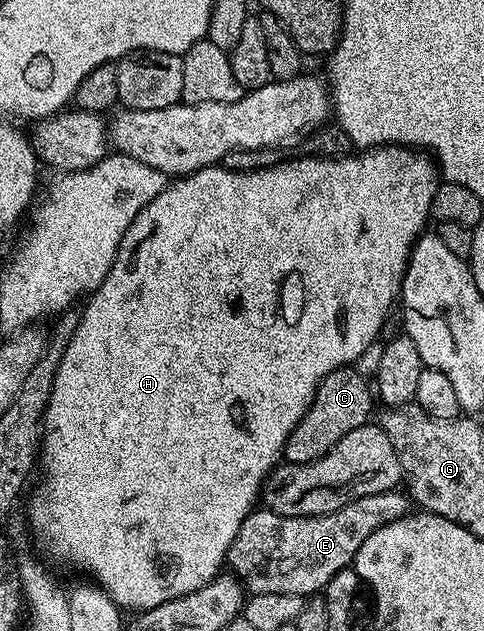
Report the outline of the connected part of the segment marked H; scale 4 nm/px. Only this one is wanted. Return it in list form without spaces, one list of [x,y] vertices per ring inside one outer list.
[[[394,145],[363,149],[358,153],[341,155],[338,159],[307,153],[304,159],[287,159],[284,163],[275,161],[270,167],[262,167],[256,171],[230,171],[228,167],[212,165],[203,167],[200,171],[194,171],[191,175],[184,175],[168,182],[167,188],[161,193],[157,193],[157,197],[153,197],[153,201],[149,201],[149,205],[145,205],[145,209],[141,209],[141,213],[137,213],[133,225],[129,225],[105,281],[101,281],[98,289],[92,291],[84,302],[88,303],[84,305],[83,311],[81,310],[77,329],[63,350],[63,356],[53,381],[51,396],[47,402],[47,411],[43,415],[43,438],[41,440],[43,480],[40,481],[39,488],[32,493],[31,500],[27,503],[27,519],[31,522],[31,531],[35,534],[36,541],[43,546],[42,554],[48,560],[56,559],[59,563],[72,563],[73,566],[88,571],[92,575],[88,576],[106,591],[107,596],[120,609],[127,610],[128,607],[131,613],[142,613],[157,605],[165,605],[165,601],[173,601],[177,597],[193,593],[220,574],[224,570],[233,537],[237,537],[245,517],[256,510],[261,499],[263,482],[267,480],[267,474],[274,467],[279,466],[283,459],[285,445],[289,441],[293,429],[301,421],[301,417],[305,417],[305,413],[317,393],[319,382],[329,373],[336,371],[338,367],[349,367],[355,364],[357,357],[361,357],[361,353],[365,353],[365,349],[369,349],[369,345],[373,345],[379,339],[382,321],[393,310],[400,298],[403,274],[407,268],[413,245],[418,241],[420,235],[424,234],[426,227],[423,226],[431,219],[433,193],[439,188],[440,182],[441,176],[437,170],[437,164],[428,152]]]

